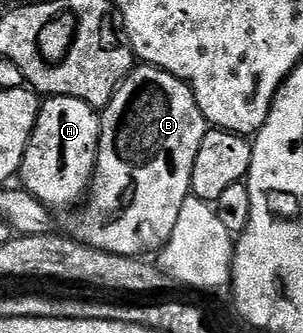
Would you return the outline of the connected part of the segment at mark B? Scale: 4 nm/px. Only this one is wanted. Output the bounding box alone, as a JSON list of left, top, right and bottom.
[75,65,209,258]

